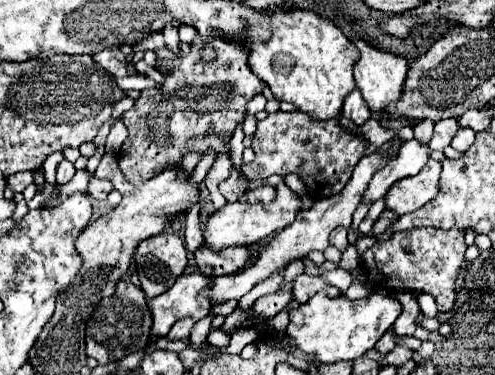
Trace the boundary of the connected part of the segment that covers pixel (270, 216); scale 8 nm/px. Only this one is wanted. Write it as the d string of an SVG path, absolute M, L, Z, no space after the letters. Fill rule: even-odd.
M279 182L275 186L277 194L269 204L243 204L243 202L227 202L221 210L209 216L207 228L205 228L205 242L209 248L219 250L227 246L249 246L255 242L261 242L275 232L281 232L285 226L289 226L295 220L295 214L303 208L301 198L291 192L285 182Z

